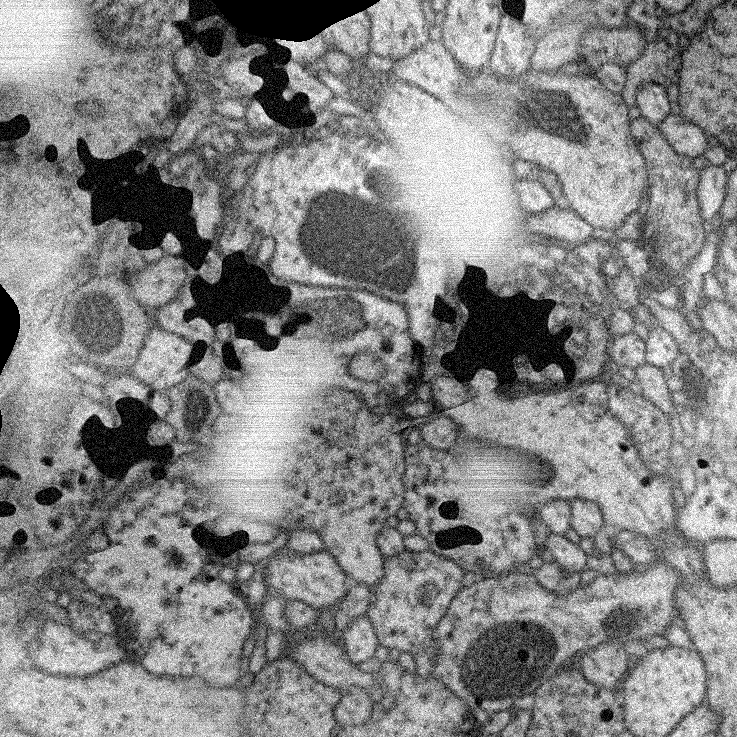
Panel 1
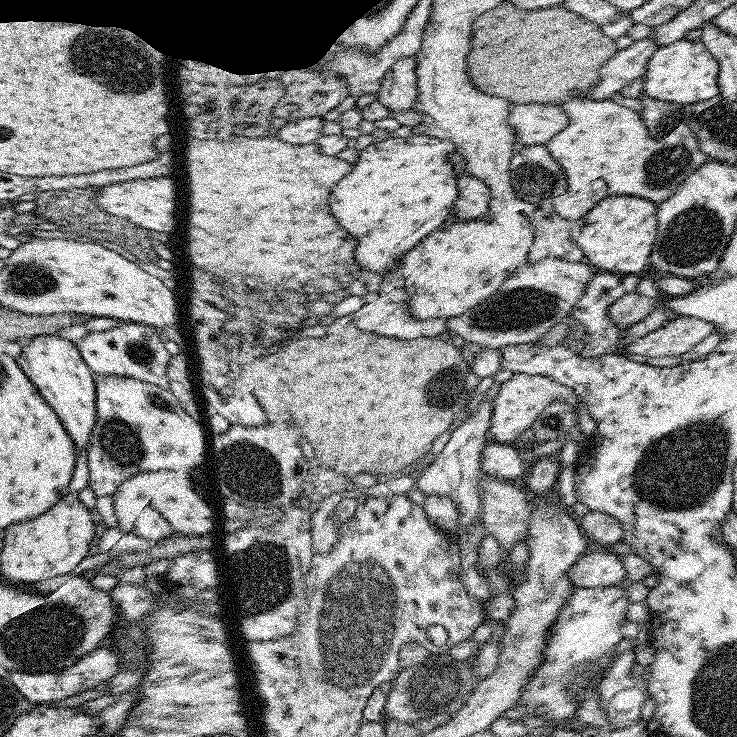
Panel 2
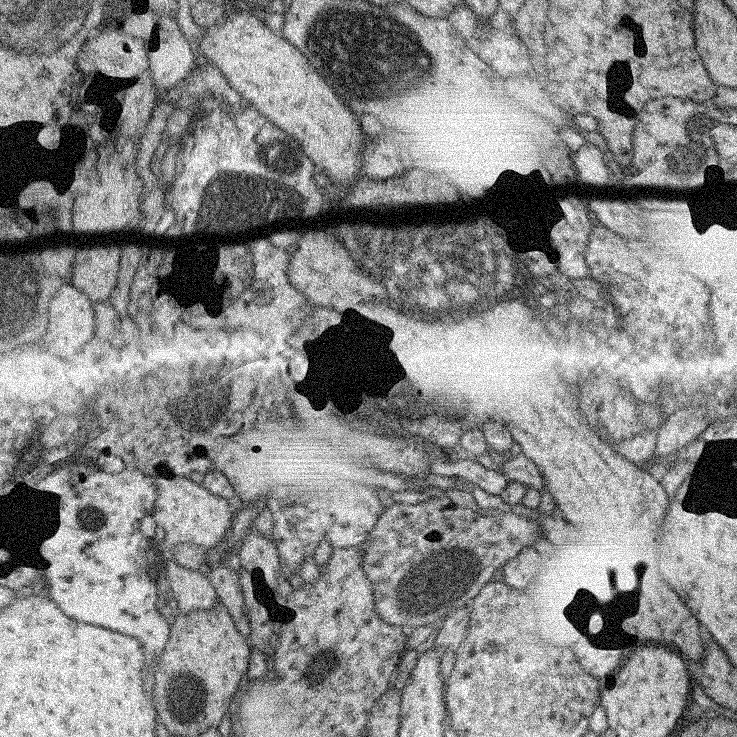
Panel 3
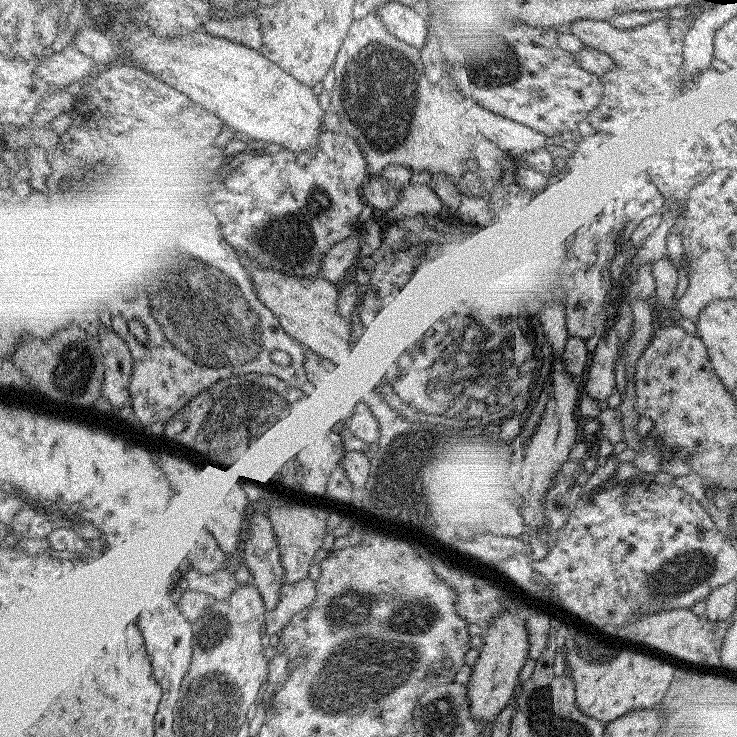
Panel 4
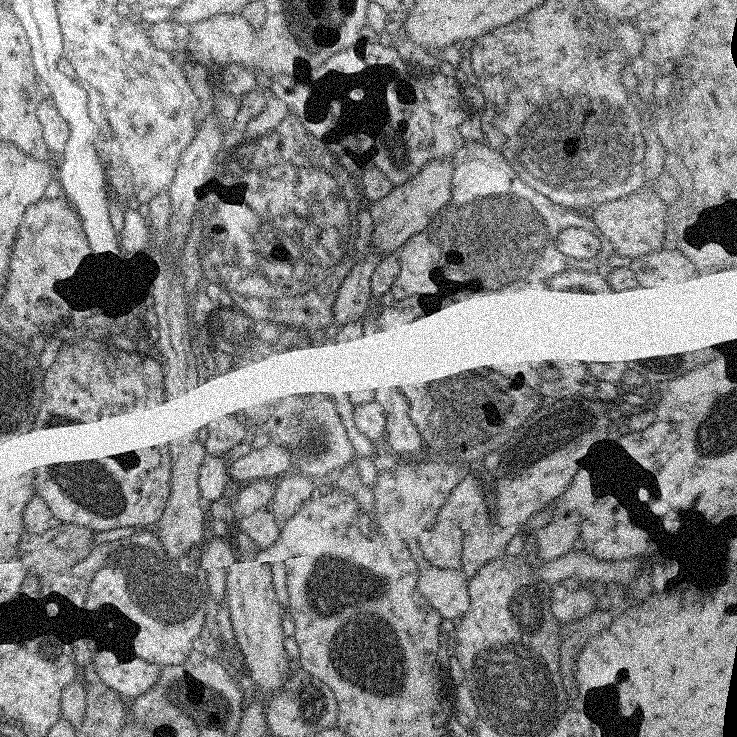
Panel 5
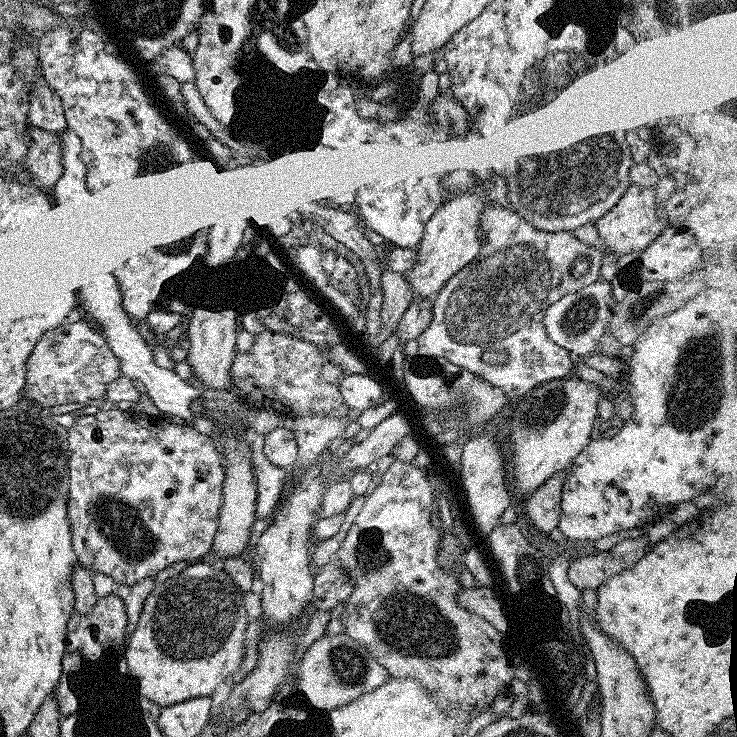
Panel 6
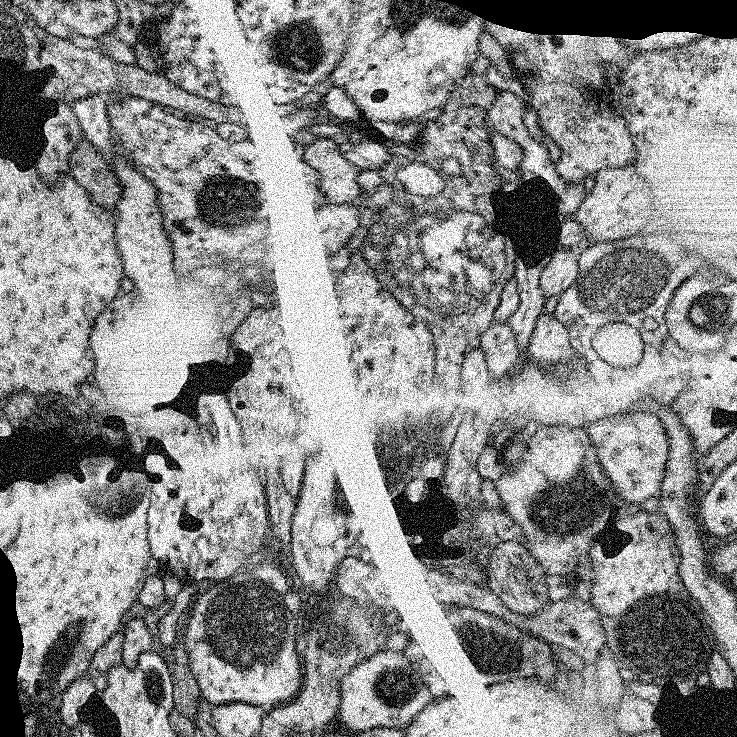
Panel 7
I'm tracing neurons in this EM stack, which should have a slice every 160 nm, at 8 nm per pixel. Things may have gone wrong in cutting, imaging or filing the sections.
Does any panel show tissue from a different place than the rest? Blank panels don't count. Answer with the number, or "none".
2

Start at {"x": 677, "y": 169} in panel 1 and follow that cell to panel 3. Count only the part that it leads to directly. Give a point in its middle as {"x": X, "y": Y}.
{"x": 556, "y": 155}

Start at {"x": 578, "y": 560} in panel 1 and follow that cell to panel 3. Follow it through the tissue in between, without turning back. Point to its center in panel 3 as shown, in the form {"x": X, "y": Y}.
{"x": 493, "y": 483}

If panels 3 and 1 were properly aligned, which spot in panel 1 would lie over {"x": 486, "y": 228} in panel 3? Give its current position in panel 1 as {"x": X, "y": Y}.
{"x": 608, "y": 302}

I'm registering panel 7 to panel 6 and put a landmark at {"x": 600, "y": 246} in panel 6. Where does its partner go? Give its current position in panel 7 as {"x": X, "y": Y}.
{"x": 725, "y": 259}

